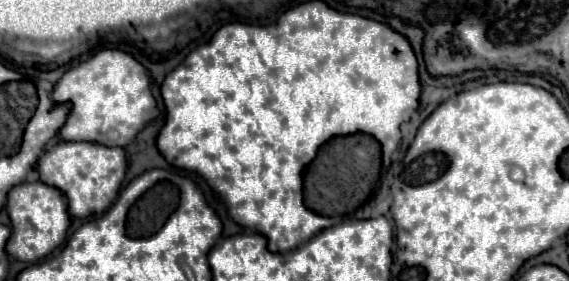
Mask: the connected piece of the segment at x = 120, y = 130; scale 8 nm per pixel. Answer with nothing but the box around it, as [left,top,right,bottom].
[55,50,159,146]

